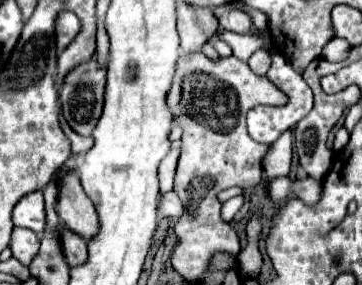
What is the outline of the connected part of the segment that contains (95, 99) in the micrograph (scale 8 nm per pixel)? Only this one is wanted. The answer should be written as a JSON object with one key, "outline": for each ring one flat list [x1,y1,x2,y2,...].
{"outline":[[93,57,91,61,75,67,67,77,65,83,59,91,59,99,61,99,61,109,63,109,63,117,65,121,79,133,89,137,91,131,95,129,95,123,99,119,99,111,103,111,103,85,105,85,105,69,97,67,97,59]]}

